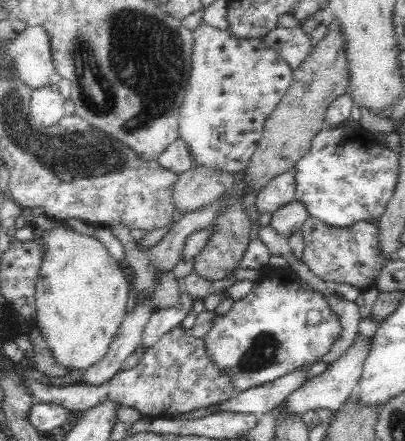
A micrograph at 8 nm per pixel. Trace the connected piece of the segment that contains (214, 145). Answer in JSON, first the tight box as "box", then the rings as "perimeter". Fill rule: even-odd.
{"box":[179,22,293,174],"perimeter":[[[204,22],[192,37],[192,68],[180,108],[179,139],[189,147],[193,164],[238,174],[255,154],[267,117],[285,96],[293,70],[262,37],[240,39]]]}

